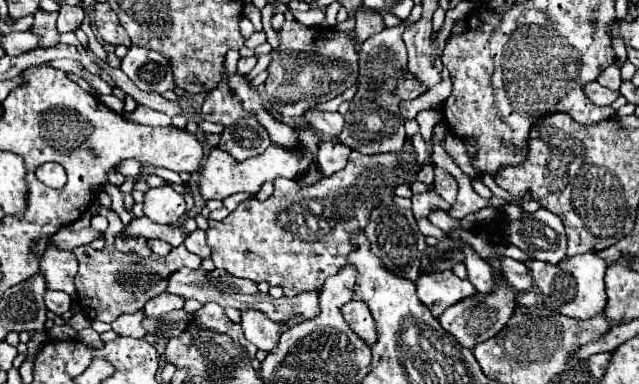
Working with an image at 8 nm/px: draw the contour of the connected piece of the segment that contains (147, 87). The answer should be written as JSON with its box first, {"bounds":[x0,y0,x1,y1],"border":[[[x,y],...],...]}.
{"bounds":[121,45,175,93],"border":[[[133,45],[123,57],[121,69],[141,91],[165,93],[175,89],[171,63],[159,51]]]}

